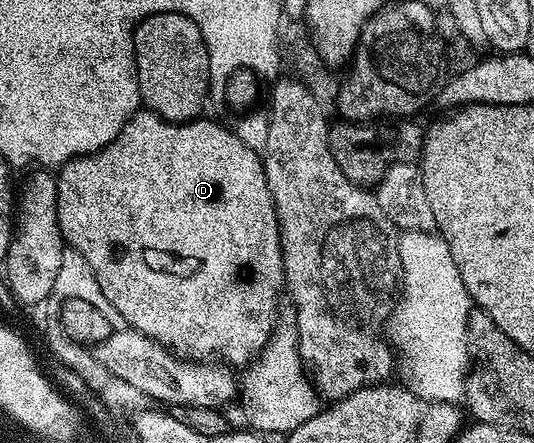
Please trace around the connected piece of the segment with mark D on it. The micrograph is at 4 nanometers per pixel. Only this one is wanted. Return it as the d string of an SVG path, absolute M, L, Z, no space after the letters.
M145 108L133 114L132 119L122 128L122 132L118 132L118 136L110 144L106 144L94 154L72 158L59 167L56 174L58 188L56 215L60 235L65 243L71 249L78 251L86 260L86 264L90 264L98 280L98 288L102 288L106 300L110 300L110 304L118 308L118 312L131 329L150 336L154 341L167 346L173 354L193 362L215 360L232 368L237 368L236 366L244 368L268 343L272 327L278 321L276 305L279 304L280 294L282 298L282 291L286 286L280 225L272 193L266 184L266 172L261 155L257 151L246 148L246 144L238 140L235 129L228 127L227 130L226 127L219 126L206 117L200 116L188 122L168 122Z

